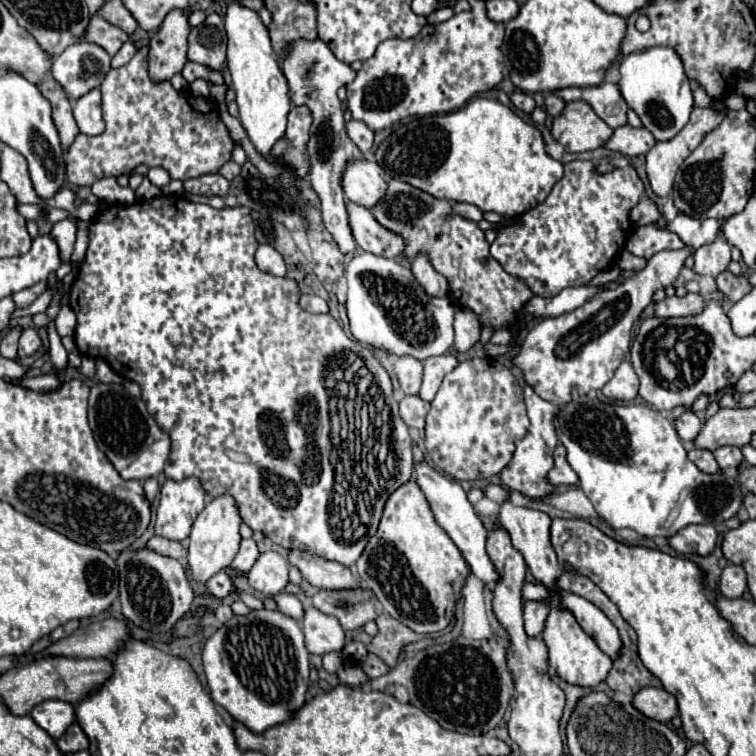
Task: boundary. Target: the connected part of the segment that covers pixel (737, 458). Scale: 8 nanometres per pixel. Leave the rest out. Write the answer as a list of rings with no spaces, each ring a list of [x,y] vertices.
[[[722,446],[722,448],[716,448],[712,454],[714,454],[714,458],[722,470],[724,468],[736,468],[744,460],[740,448],[736,448],[736,446]]]

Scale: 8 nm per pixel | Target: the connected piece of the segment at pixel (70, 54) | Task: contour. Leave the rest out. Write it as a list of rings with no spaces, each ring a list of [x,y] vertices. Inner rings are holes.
[[[76,42],[68,46],[60,56],[52,58],[52,76],[62,84],[70,100],[76,100],[78,96],[84,96],[90,88],[98,88],[110,70],[110,56],[108,52],[92,42]]]

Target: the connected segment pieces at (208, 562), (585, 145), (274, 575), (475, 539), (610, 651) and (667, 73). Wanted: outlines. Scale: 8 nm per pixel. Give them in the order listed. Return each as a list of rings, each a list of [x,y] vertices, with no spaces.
[[[218,496],[206,504],[206,508],[200,512],[200,516],[192,526],[188,542],[188,568],[190,576],[196,582],[206,584],[216,572],[232,564],[240,544],[240,534],[238,534],[240,524],[242,518],[238,516],[238,508],[234,508],[234,500],[230,500],[230,496]]]
[[[570,102],[562,116],[554,118],[552,136],[566,152],[586,152],[606,144],[612,128],[598,120],[594,110],[582,102]]]
[[[262,552],[254,566],[248,570],[248,584],[268,596],[274,596],[284,590],[288,584],[288,570],[290,564],[286,564],[286,558],[278,552]]]
[[[426,460],[414,464],[414,478],[416,478],[416,484],[422,488],[426,500],[428,500],[428,504],[430,504],[430,508],[432,508],[432,514],[434,514],[436,522],[448,532],[448,536],[450,536],[450,538],[454,540],[454,544],[460,548],[464,560],[470,562],[472,572],[474,572],[482,582],[494,584],[494,582],[498,580],[498,572],[496,572],[494,564],[490,562],[490,558],[488,558],[488,554],[486,554],[486,536],[488,536],[488,532],[486,532],[482,520],[478,518],[478,514],[474,512],[472,504],[468,502],[466,492],[462,490],[462,486],[460,486],[456,480],[452,480],[452,478],[444,476],[442,472],[438,472],[436,468],[432,468]]]
[[[560,592],[560,596],[562,606],[572,610],[584,632],[592,636],[592,640],[598,644],[602,652],[606,652],[612,660],[616,660],[622,650],[622,638],[616,626],[610,622],[610,618],[598,606],[594,606],[590,600],[582,596],[574,596],[570,592]]]
[[[650,48],[646,52],[630,54],[620,64],[620,92],[626,104],[640,116],[656,140],[674,138],[688,122],[694,108],[692,88],[684,74],[684,66],[672,48]]]

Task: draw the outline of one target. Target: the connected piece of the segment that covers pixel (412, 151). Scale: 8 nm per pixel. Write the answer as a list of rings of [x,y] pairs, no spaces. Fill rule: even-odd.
[[[474,98],[464,108],[448,114],[406,118],[376,150],[376,160],[392,178],[400,178],[436,198],[476,204],[482,212],[518,216],[534,204],[542,204],[552,186],[562,178],[562,164],[546,154],[540,130],[524,122],[514,110],[498,100]]]

